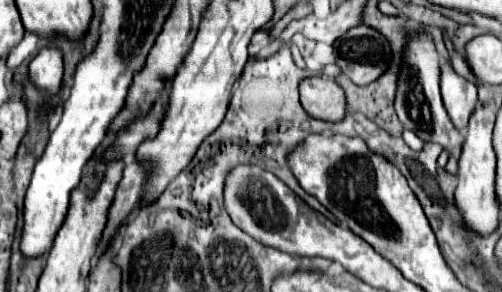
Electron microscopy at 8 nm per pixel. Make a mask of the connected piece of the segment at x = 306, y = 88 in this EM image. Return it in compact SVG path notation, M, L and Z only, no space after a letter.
M323 76L303 78L299 82L301 104L309 116L339 122L345 116L345 94L343 88Z

